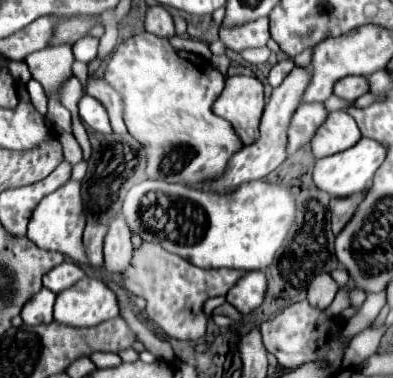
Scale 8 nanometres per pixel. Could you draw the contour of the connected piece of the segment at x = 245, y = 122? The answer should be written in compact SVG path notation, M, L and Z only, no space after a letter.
M228 76L226 86L212 106L212 112L228 120L242 144L258 138L258 124L264 110L264 86L254 76Z

